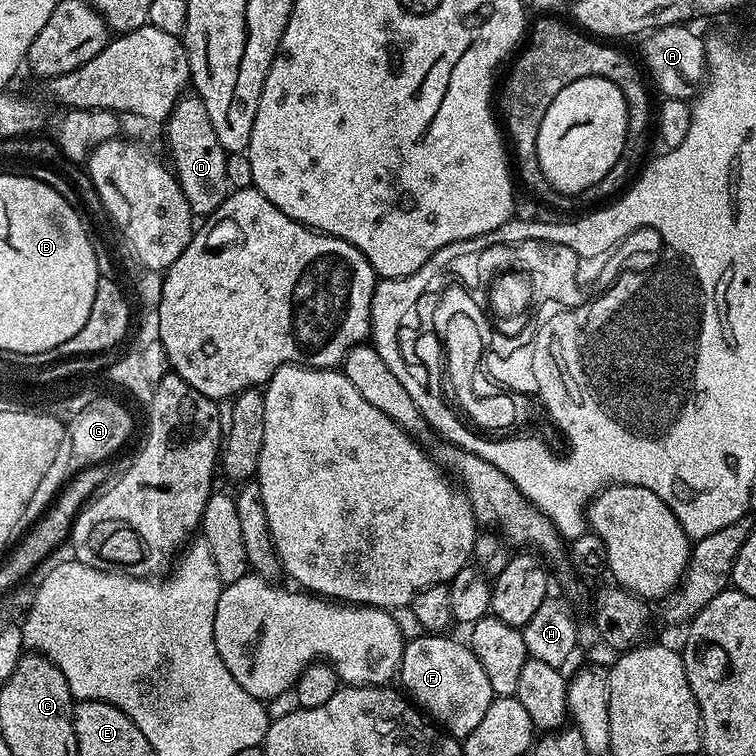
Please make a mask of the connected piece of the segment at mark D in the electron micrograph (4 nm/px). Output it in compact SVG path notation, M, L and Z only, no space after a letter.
M195 94L181 96L163 128L164 136L168 139L168 152L172 155L170 167L182 186L182 194L186 194L186 202L190 202L192 215L196 218L207 218L211 212L218 210L218 206L222 206L222 202L229 194L230 156L225 152L222 142L218 142L218 134L214 134L210 114L206 114L202 98Z

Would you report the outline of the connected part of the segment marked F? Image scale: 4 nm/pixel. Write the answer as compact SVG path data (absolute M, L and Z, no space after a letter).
M420 634L420 637L414 639L411 637L404 646L398 678L408 690L407 695L449 735L460 740L482 722L483 715L496 697L493 687L490 686L490 678L472 648L467 643L454 642L450 636L444 634Z

